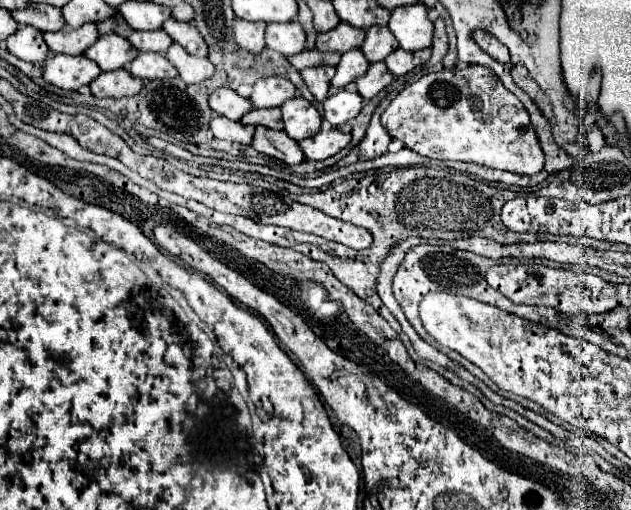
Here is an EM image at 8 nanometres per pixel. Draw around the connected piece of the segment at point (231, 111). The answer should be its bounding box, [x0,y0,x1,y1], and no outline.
[209,87,253,121]

